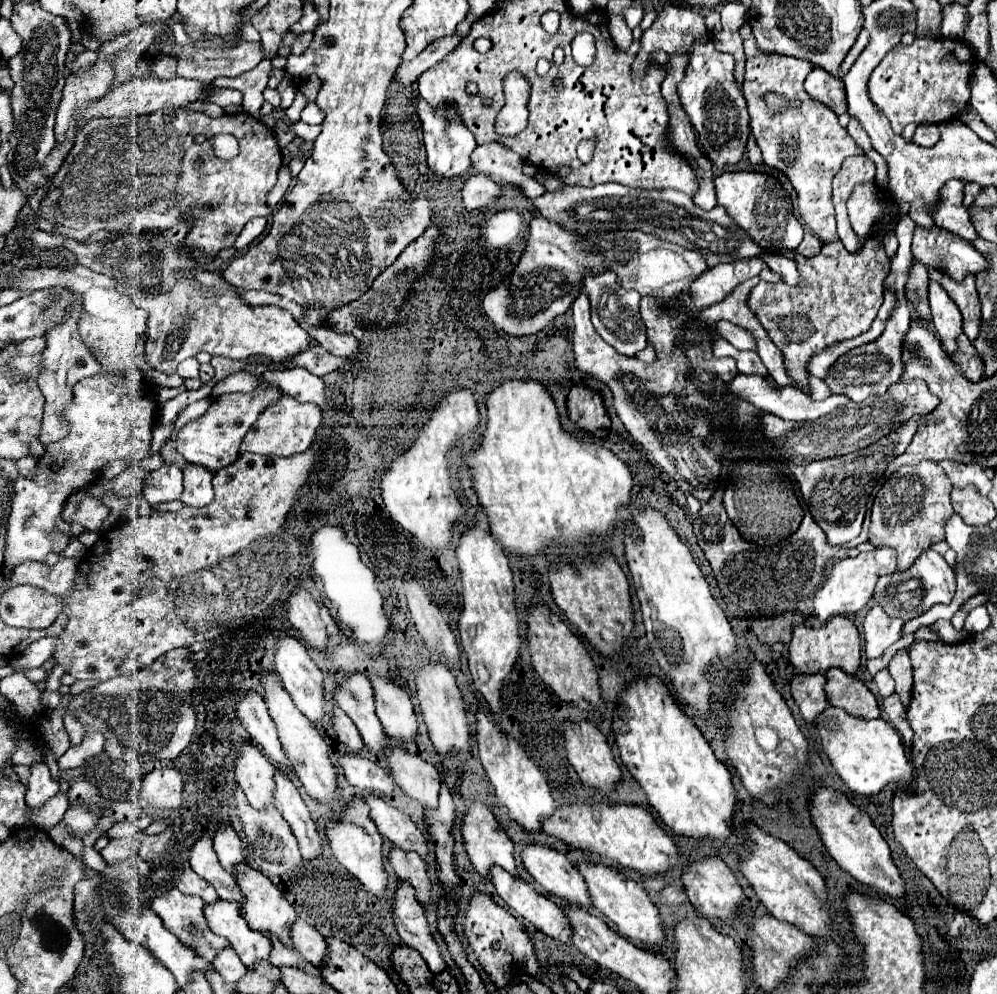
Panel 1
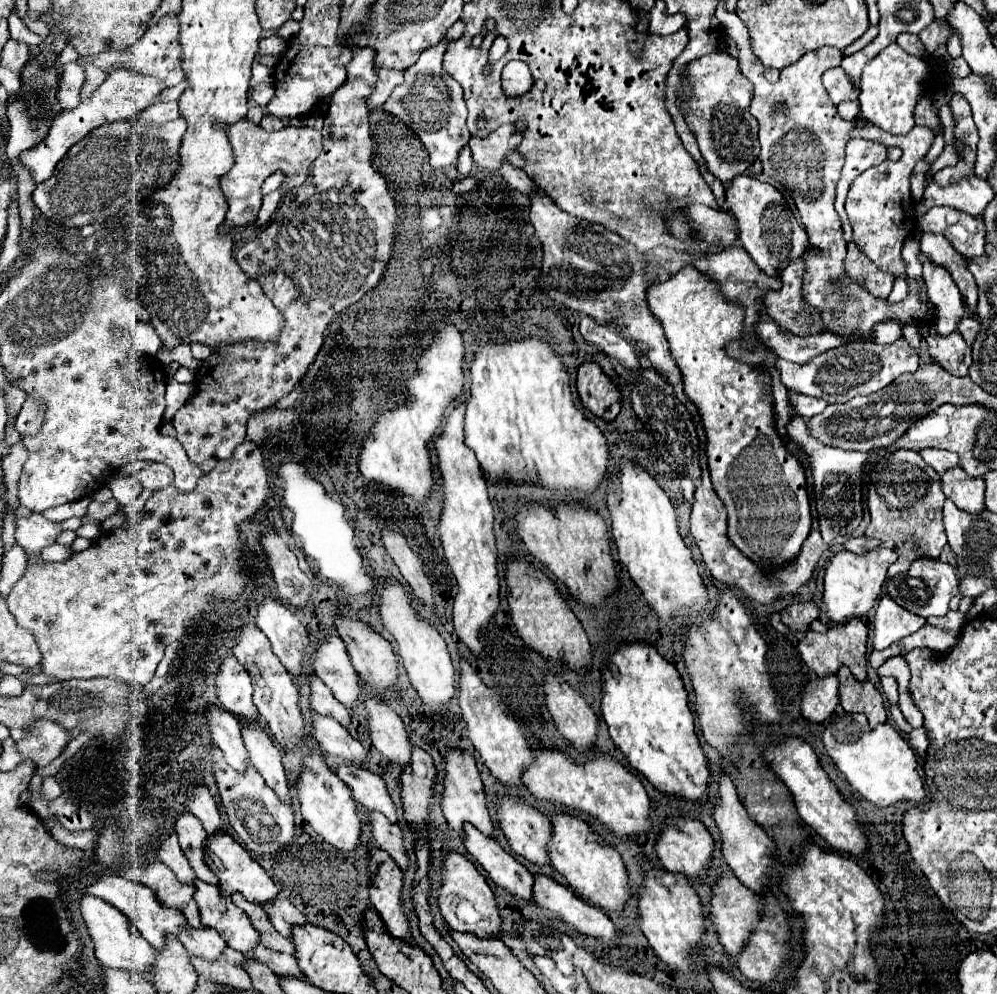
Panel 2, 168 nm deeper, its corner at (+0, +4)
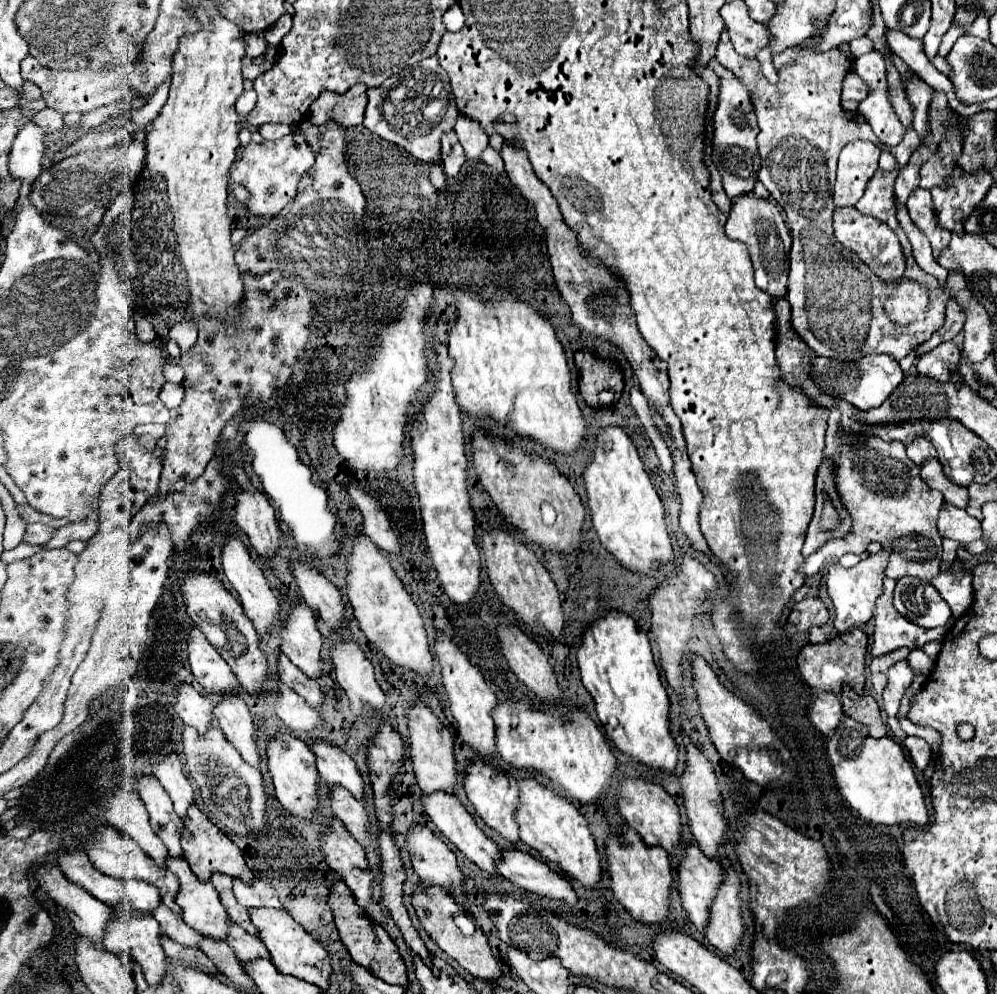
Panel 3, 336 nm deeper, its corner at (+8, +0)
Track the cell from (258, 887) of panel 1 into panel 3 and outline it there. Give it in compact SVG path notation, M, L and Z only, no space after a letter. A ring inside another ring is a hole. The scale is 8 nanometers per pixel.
M190 806L188 814L184 818L184 830L180 836L180 844L182 844L182 856L188 860L190 870L200 878L200 880L210 880L212 872L222 872L228 874L232 878L240 878L242 882L252 882L252 872L244 862L244 854L242 850L218 828L214 826L208 816L204 812L198 810L198 806Z

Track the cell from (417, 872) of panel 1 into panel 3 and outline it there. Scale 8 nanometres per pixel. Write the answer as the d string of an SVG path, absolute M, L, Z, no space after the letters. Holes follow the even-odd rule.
M330 786L328 796L330 796L330 806L334 816L338 816L338 820L352 834L352 838L356 838L360 844L366 844L366 840L370 838L368 834L370 820L364 806L342 786Z

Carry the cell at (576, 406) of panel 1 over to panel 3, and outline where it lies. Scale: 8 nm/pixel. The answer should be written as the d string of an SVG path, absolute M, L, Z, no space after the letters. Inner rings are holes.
M580 350L574 354L576 370L580 374L580 394L584 396L586 404L592 408L598 408L598 394L604 388L612 388L616 396L620 396L624 388L624 376L620 366L614 360L604 360L596 356L594 352Z

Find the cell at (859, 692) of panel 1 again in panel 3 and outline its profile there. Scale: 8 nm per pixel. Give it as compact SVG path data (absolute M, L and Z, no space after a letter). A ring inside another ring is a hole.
M844 686L844 690L842 690L842 704L844 704L846 716L850 716L856 722L868 726L872 736L876 736L876 738L886 736L886 724L882 720L878 702L872 696L858 696L858 694L852 692L852 688Z

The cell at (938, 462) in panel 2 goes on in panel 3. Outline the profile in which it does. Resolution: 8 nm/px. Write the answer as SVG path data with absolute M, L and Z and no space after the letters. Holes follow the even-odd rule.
M916 436L916 438L906 446L906 450L908 450L908 458L910 458L912 462L916 462L918 466L920 466L928 456L936 456L936 448L934 448L932 442L930 442L928 438L924 438L924 436Z

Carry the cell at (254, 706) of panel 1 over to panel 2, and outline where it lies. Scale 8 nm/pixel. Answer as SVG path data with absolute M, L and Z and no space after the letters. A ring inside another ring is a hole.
M226 658L220 664L216 686L218 698L226 712L232 712L244 722L260 722L260 714L252 702L252 684L248 672L238 664L236 658Z

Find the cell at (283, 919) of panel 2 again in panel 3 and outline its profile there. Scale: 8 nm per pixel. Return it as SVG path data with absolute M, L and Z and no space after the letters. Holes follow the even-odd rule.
M238 878L234 880L234 896L238 898L238 902L246 908L282 908L276 890L272 890L272 886L264 880L254 878L252 886L248 886L246 882L240 882Z

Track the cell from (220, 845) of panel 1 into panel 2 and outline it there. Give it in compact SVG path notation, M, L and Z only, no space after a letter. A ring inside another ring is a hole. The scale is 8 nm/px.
M202 784L192 786L192 802L188 804L190 812L204 824L204 830L208 836L216 836L220 830L224 830L224 822L220 818L218 806L208 790L204 790Z

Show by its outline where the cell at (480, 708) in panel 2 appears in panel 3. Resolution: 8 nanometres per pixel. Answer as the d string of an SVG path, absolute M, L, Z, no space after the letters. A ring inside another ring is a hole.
M438 632L434 648L436 648L440 668L442 668L442 684L450 696L450 710L458 722L458 732L462 740L474 750L478 750L480 756L488 760L496 760L498 758L496 742L494 742L496 732L494 732L494 720L490 716L490 710L498 704L496 694L488 688L480 670L470 664L470 660L462 654L462 650L452 642L450 636L446 636L444 632Z

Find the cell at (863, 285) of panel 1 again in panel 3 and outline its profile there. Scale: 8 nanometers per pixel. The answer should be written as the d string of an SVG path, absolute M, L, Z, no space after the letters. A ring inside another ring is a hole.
M848 206L848 208L836 208L834 210L834 236L836 240L854 250L862 262L866 262L870 266L870 270L874 274L878 274L882 280L890 282L890 280L900 280L906 268L904 262L904 254L902 254L902 246L898 242L898 236L894 230L890 230L888 226L884 226L884 222L866 216L866 214L858 214L856 208Z

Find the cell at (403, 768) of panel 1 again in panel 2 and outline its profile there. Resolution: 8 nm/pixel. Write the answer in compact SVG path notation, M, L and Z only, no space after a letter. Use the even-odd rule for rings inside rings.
M380 698L366 700L370 738L374 748L392 764L404 770L412 756L412 742L404 730L400 716Z

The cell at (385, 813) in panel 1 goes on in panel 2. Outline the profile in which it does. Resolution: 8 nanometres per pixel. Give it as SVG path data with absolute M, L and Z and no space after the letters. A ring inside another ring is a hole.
M340 764L336 768L336 776L352 790L352 796L360 806L364 806L368 812L382 812L388 820L392 820L392 824L398 824L398 808L378 774L372 774L362 766Z

